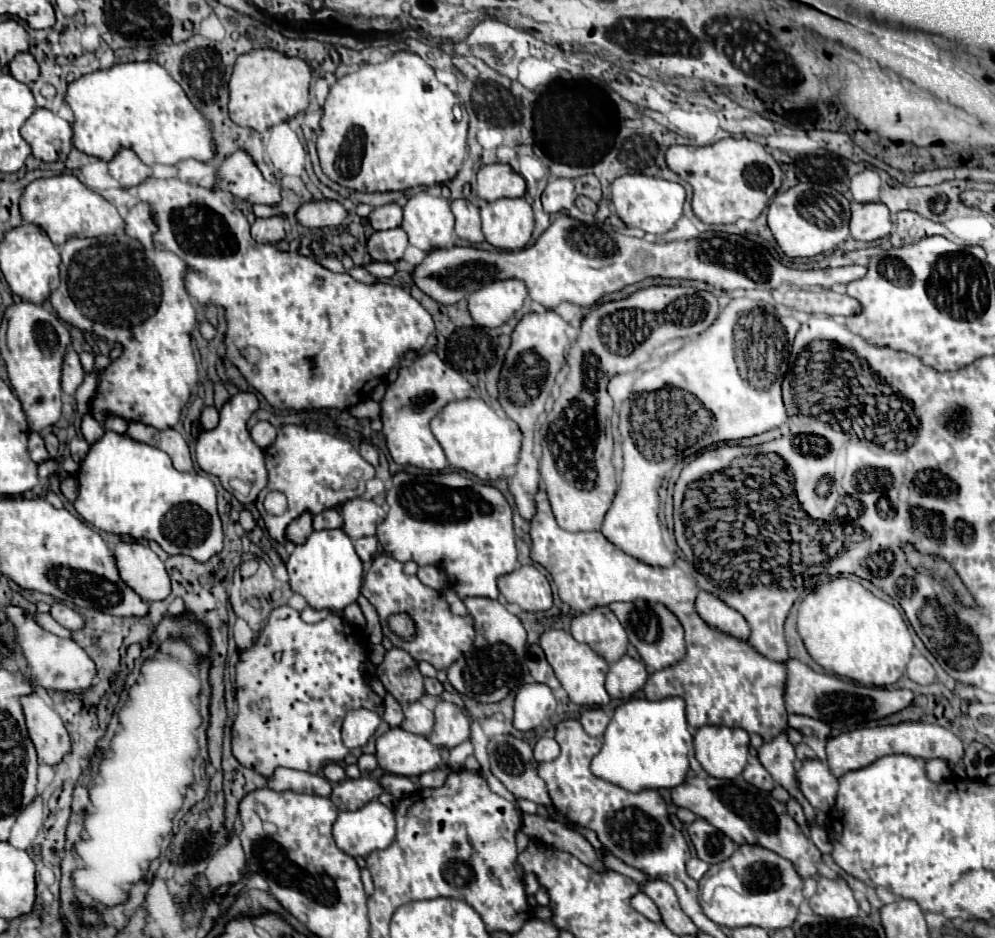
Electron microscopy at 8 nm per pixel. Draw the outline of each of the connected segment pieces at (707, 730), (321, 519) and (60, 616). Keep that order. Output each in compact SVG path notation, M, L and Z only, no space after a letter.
M700 727L694 735L694 751L706 773L718 779L734 779L748 763L750 737L744 729Z
M326 509L318 515L314 515L314 529L322 531L322 529L338 529L342 527L342 517L336 509Z
M54 603L52 609L50 609L50 615L52 615L60 625L64 625L64 627L68 627L68 629L72 629L72 631L84 629L84 619L82 619L82 615L80 615L78 611L66 607L64 603Z

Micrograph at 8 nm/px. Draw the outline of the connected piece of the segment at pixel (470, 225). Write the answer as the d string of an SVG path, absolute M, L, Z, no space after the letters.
M458 199L450 203L450 209L456 217L456 235L460 239L466 239L470 243L484 241L484 235L480 229L480 211L476 205L472 205L466 199Z

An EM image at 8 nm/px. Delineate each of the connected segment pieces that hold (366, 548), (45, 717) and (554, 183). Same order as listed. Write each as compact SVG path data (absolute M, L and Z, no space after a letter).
M362 537L362 539L354 541L354 547L356 547L358 557L366 563L366 561L374 559L376 549L378 549L378 541L376 541L376 537Z
M36 693L22 697L22 707L26 713L26 725L30 729L30 739L34 741L38 753L38 761L42 765L58 765L72 751L72 743L62 719Z
M550 179L548 187L542 193L542 205L546 213L568 211L574 205L576 191L574 181L570 179Z

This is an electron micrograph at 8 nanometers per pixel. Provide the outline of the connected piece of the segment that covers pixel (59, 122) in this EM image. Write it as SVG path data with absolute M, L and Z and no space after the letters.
M38 107L20 129L40 161L66 161L72 149L72 127L50 109Z

